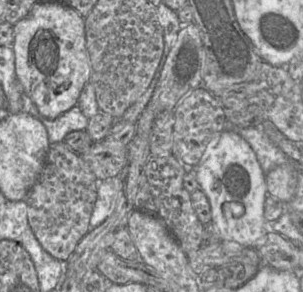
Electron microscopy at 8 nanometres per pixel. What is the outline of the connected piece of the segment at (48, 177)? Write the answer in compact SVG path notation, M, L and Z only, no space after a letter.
M63 141L50 145L40 176L25 200L28 223L43 249L54 258L67 261L89 231L100 181L80 154Z

